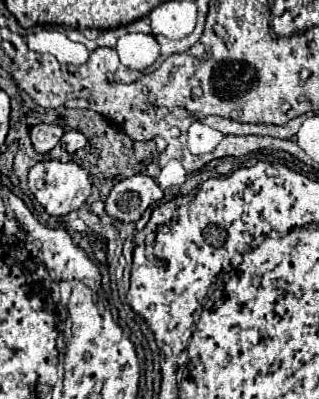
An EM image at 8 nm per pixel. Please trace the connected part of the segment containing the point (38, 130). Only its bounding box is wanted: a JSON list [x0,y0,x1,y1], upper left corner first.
[30,123,64,153]

